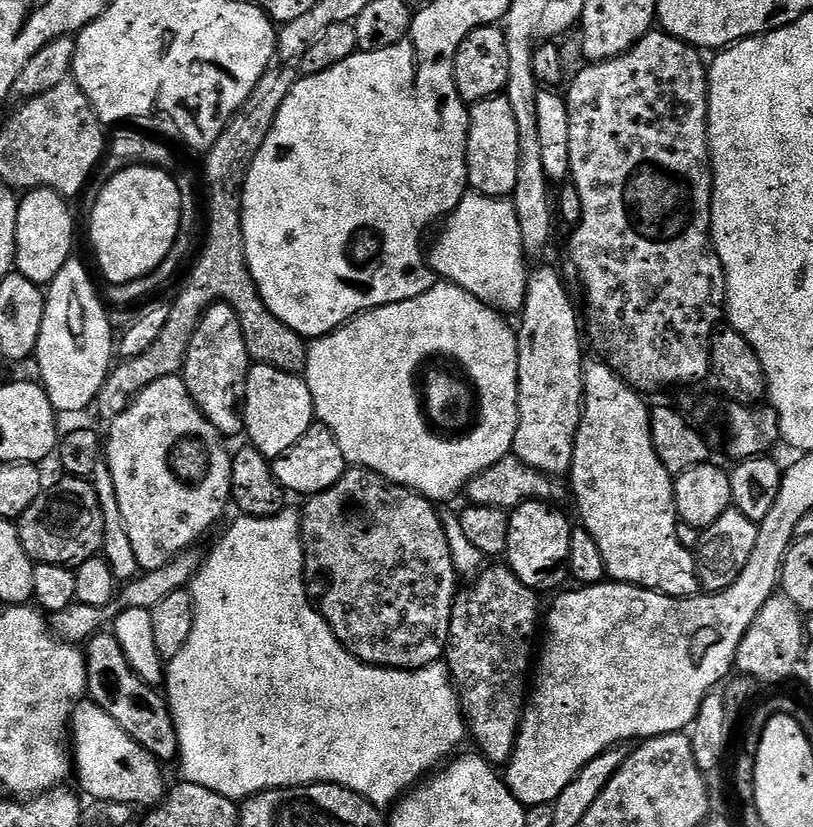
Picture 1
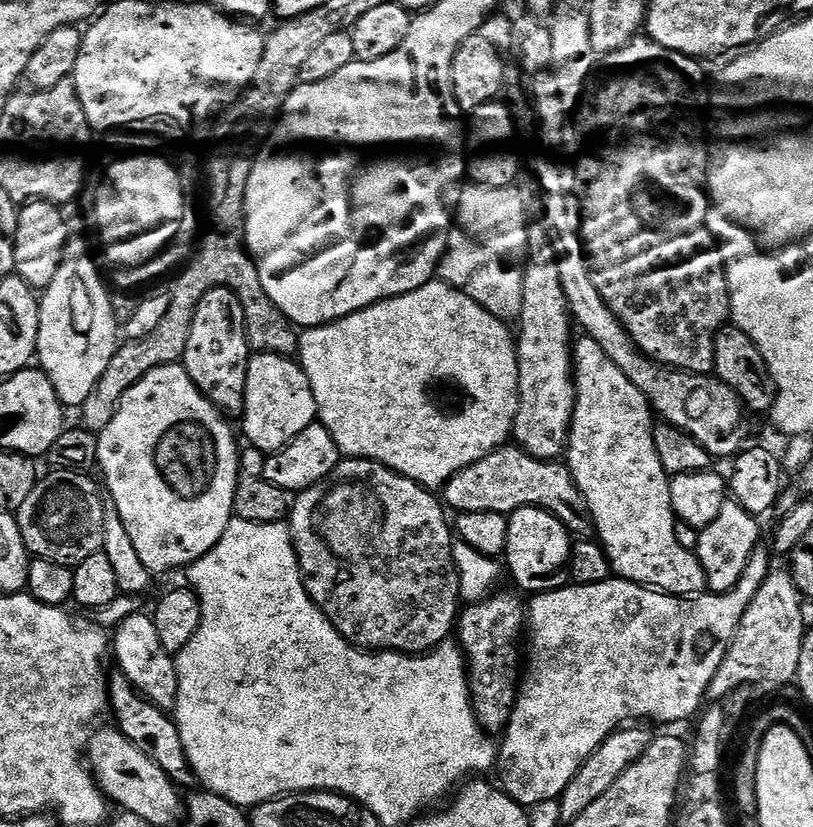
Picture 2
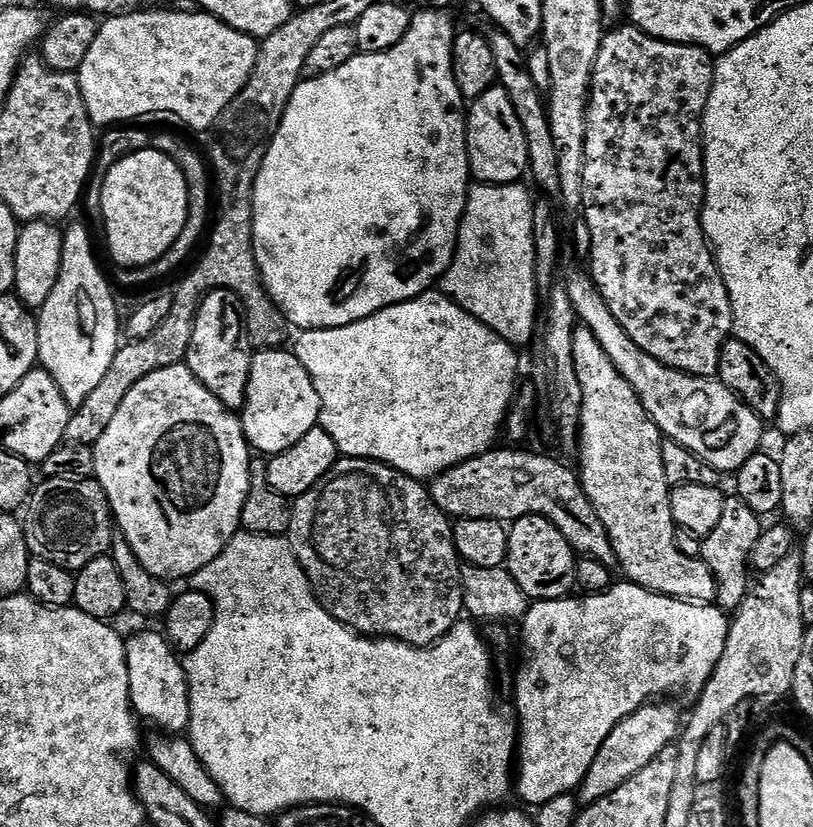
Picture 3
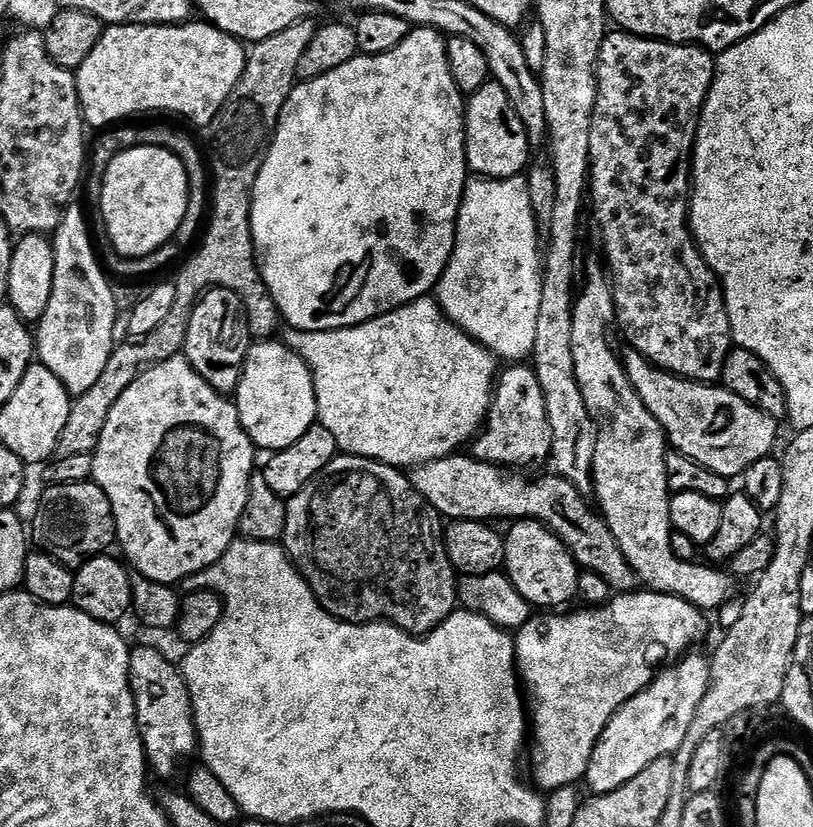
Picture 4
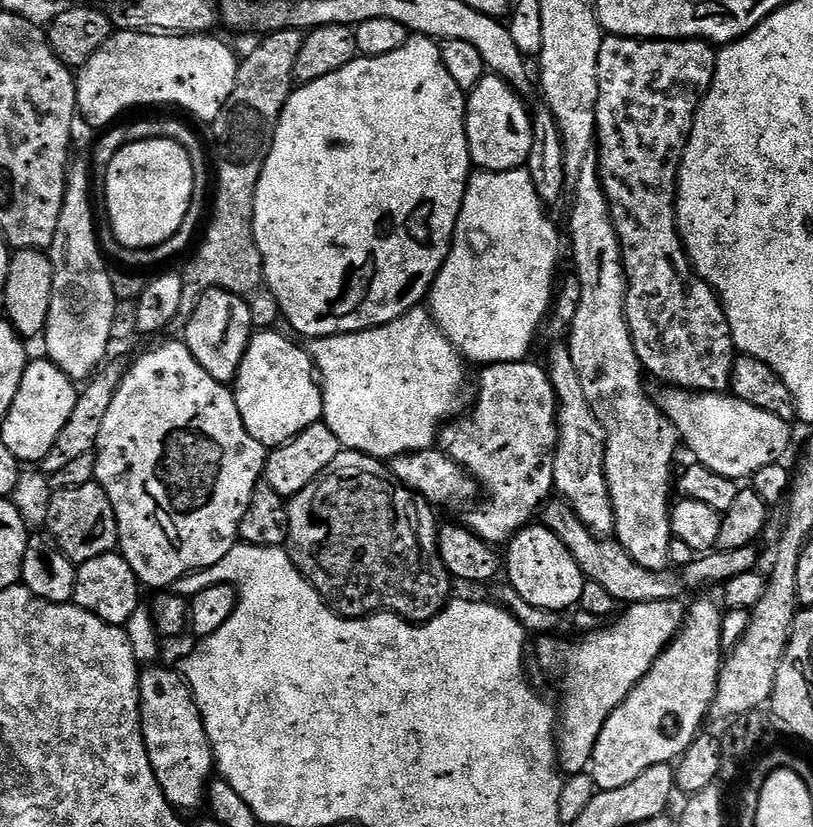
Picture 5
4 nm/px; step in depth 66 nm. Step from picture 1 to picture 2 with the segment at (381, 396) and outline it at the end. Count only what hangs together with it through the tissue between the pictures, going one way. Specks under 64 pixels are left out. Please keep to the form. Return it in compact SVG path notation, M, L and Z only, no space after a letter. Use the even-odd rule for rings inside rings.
M434 278L426 286L410 294L402 294L389 300L379 300L378 303L364 308L361 312L335 320L332 324L303 329L298 336L298 363L303 368L306 378L310 378L310 390L314 390L319 423L323 424L324 429L334 438L334 442L345 457L373 460L376 464L384 464L393 472L410 478L416 484L423 484L429 490L436 490L447 484L450 478L454 478L454 474L466 470L471 464L486 458L491 452L497 452L509 443L512 427L516 421L516 411L520 405L520 379L516 361L516 341L513 333L508 333L508 328L509 325L505 321L499 320L497 316L490 314L482 306L478 306L467 292L460 292L456 288L451 288L443 280ZM443 380L453 380L468 395L464 409L457 416L443 416L439 406L432 404L432 387L442 383Z

